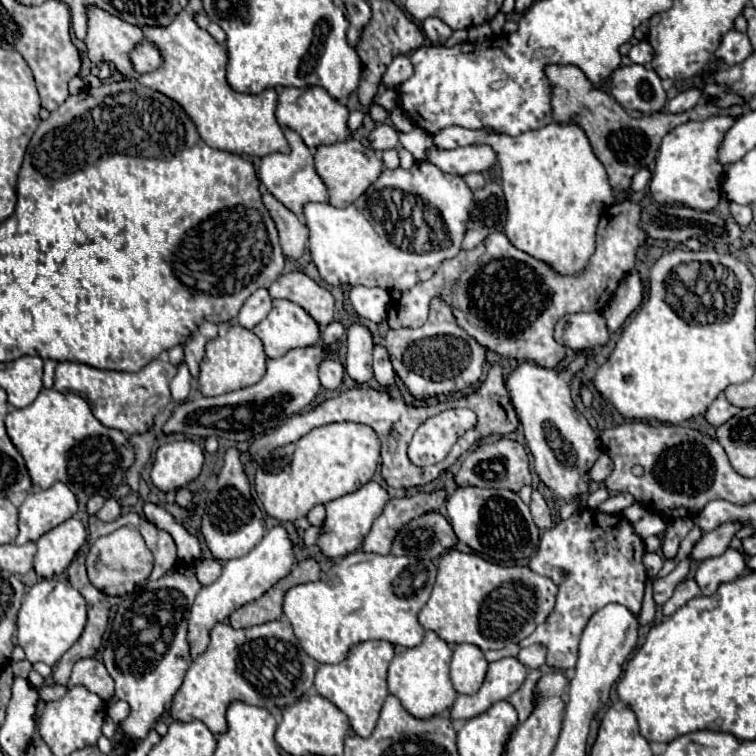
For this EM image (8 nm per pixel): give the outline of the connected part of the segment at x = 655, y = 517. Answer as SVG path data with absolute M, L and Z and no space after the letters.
M645 512L645 516L633 524L635 532L645 540L647 536L657 536L667 528L667 520L663 520L657 512Z

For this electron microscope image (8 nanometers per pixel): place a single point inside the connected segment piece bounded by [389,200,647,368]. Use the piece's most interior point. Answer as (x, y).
(511, 301)

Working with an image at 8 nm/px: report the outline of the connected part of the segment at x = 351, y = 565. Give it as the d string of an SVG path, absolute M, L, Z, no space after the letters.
M351 552L335 562L327 574L309 584L285 592L283 614L293 626L303 650L321 664L337 664L347 658L351 646L365 640L387 640L413 648L423 640L423 626L417 620L419 608L429 600L435 584L435 566L423 568L407 556L379 556Z

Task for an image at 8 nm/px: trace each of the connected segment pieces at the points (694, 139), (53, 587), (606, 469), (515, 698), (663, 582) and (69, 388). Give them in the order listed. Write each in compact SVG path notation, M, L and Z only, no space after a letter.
M723 114L673 128L661 142L653 178L649 182L653 198L669 206L687 206L703 212L715 210L721 200L721 178L725 172L725 166L717 160L717 150L723 142L725 132L731 128L731 124L735 124L735 120L737 118Z
M39 580L29 588L17 616L17 644L25 650L27 660L55 666L59 658L79 640L87 622L85 598L69 584L59 580Z
M603 452L599 458L597 458L597 462L593 464L593 468L591 468L591 480L595 480L595 482L603 482L609 474L611 474L611 468L613 468L613 464L611 464L611 458L607 456L607 452Z
M525 682L525 684L523 684L517 692L513 692L507 700L515 706L515 710L517 710L517 714L519 714L519 720L523 722L523 720L531 714L531 710L533 710L533 684L531 684L531 682Z
M683 558L671 574L667 574L665 578L659 578L659 580L653 582L653 600L655 600L657 606L665 604L671 598L675 586L679 582L683 582L685 576L689 574L689 568L691 568L691 558Z
M159 358L143 366L139 372L117 372L117 370L99 370L79 362L59 362L55 368L55 390L59 392L77 392L87 398L93 410L93 416L107 428L117 428L125 434L141 434L153 426L155 416L171 402L169 382L175 376L177 368L171 362Z

